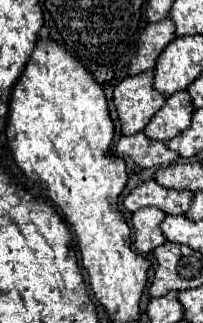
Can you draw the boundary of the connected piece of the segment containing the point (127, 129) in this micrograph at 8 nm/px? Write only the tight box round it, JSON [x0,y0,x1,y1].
[114,70,166,134]

